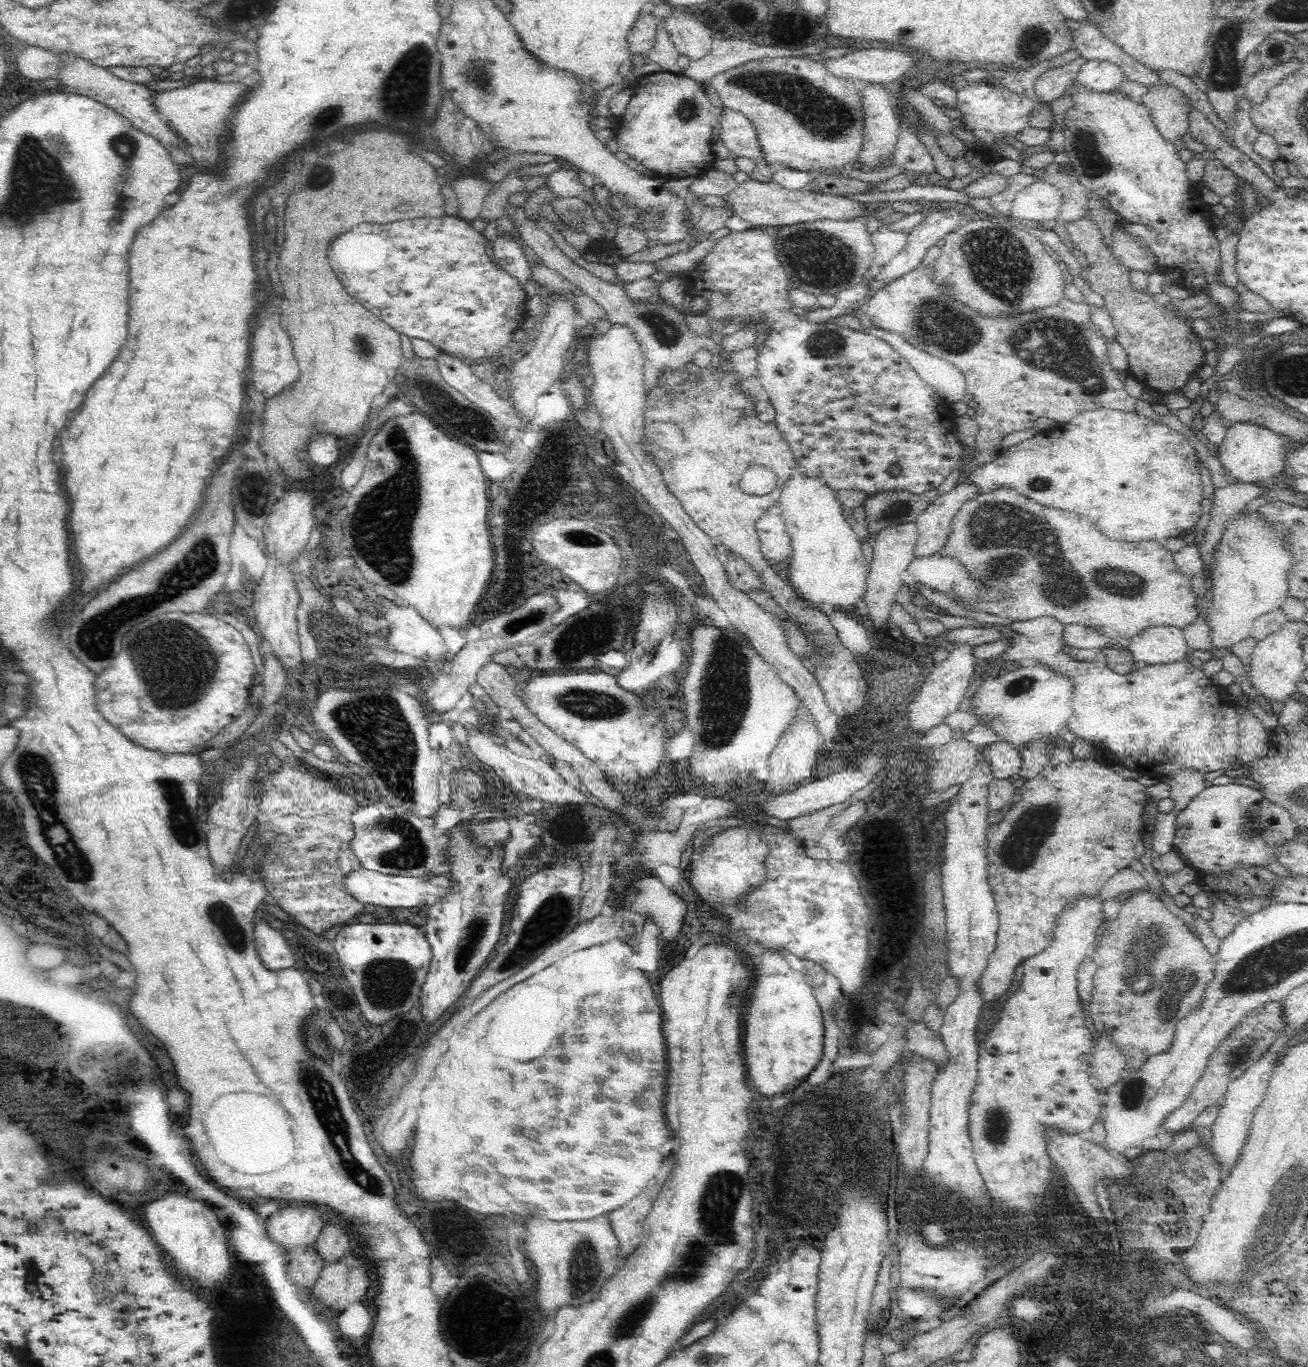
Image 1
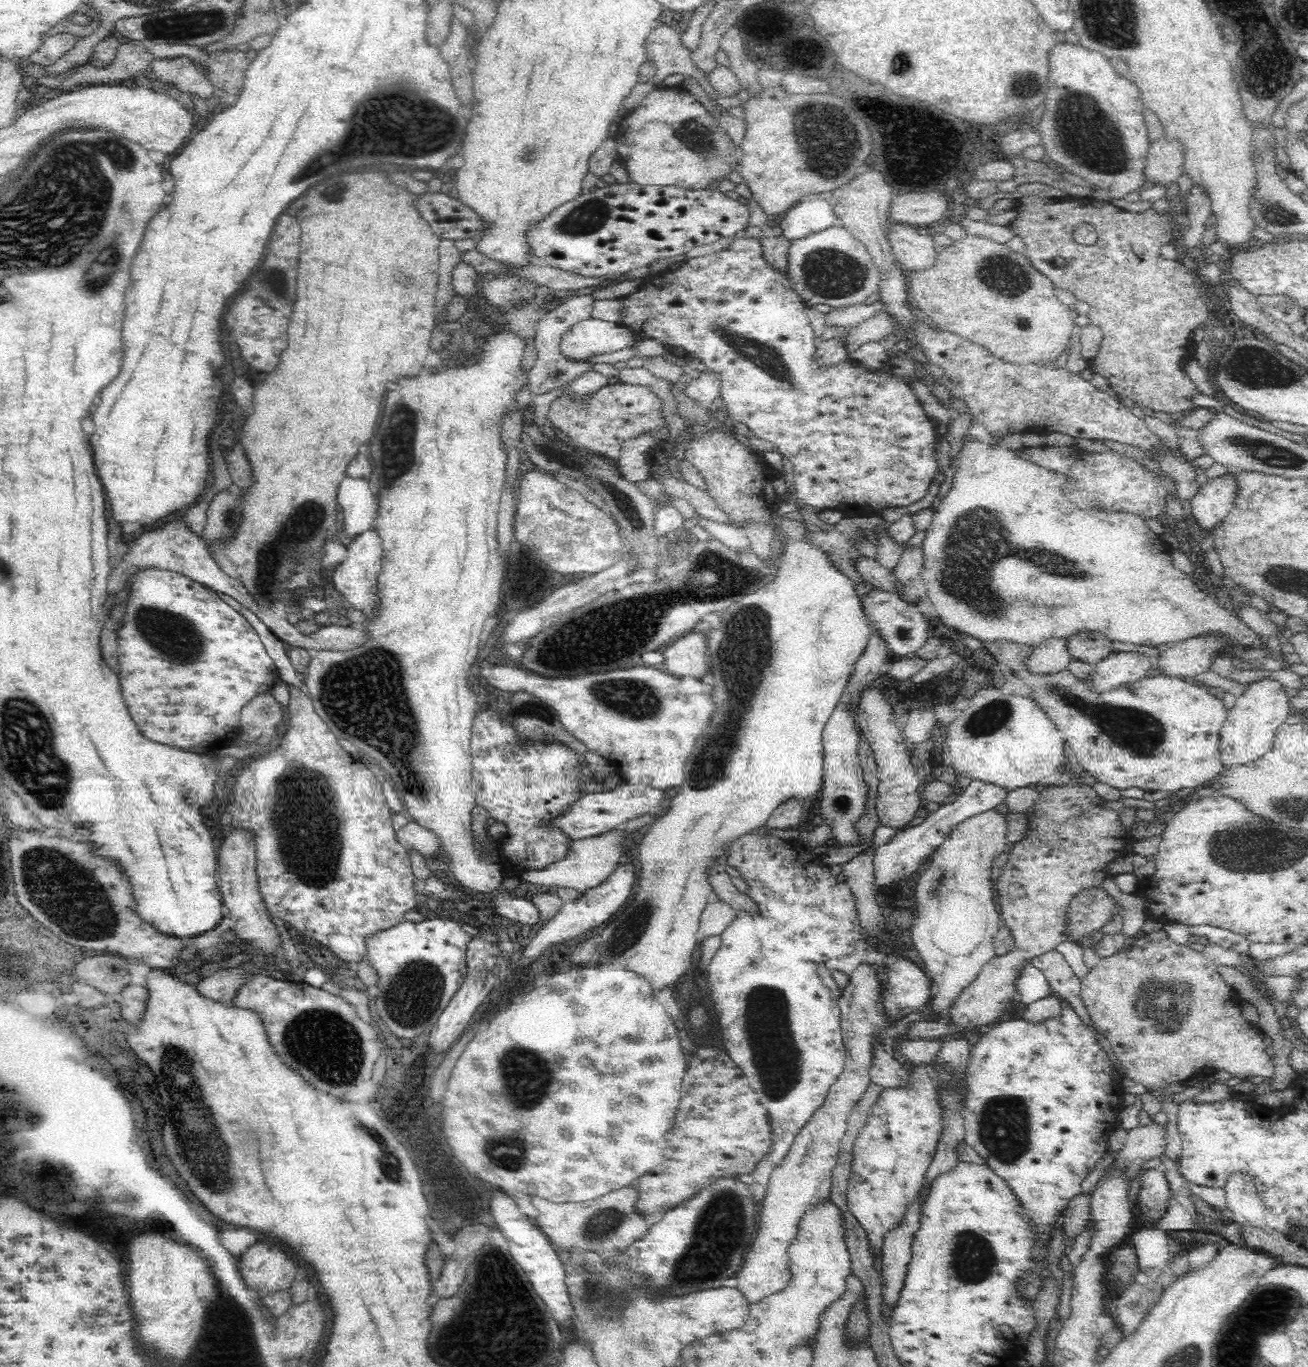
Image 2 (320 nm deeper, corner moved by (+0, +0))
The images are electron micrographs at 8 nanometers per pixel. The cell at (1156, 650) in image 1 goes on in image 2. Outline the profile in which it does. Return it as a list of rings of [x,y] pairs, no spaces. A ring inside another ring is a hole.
[[[1112,652],[1095,666],[1092,685],[1096,691],[1133,683],[1153,668],[1152,658],[1142,652]]]

